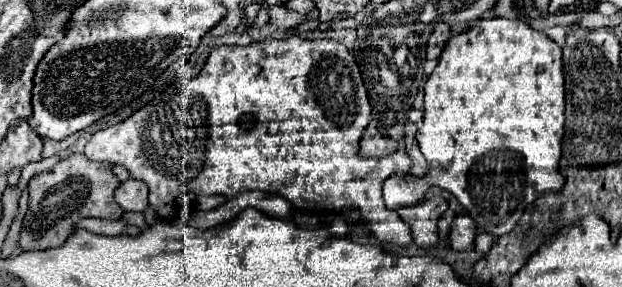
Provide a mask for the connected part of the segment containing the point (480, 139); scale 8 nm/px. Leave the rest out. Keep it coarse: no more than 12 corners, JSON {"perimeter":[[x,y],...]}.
{"perimeter":[[518,19],[448,39],[416,139],[430,185],[506,235],[562,189],[560,45]]}

